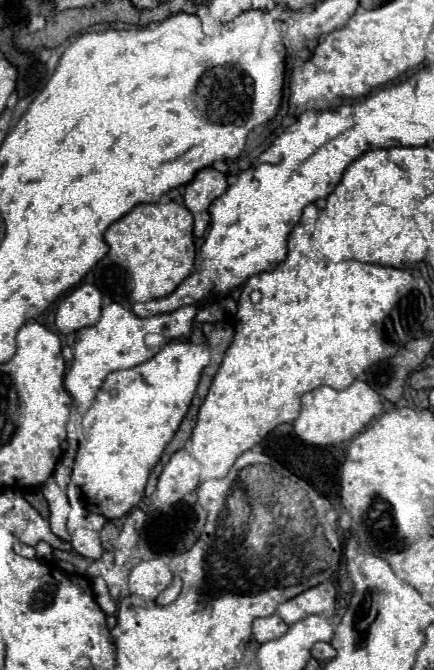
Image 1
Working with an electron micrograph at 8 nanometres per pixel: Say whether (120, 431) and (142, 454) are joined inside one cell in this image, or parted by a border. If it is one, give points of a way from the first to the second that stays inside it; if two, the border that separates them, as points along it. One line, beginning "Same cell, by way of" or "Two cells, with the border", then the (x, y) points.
Same cell, by way of (134, 445)

